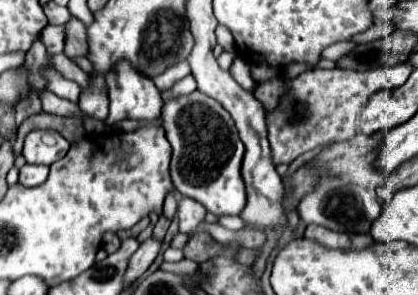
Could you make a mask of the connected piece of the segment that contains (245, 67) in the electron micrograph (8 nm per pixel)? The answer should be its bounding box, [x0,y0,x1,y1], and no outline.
[230,59,257,91]

